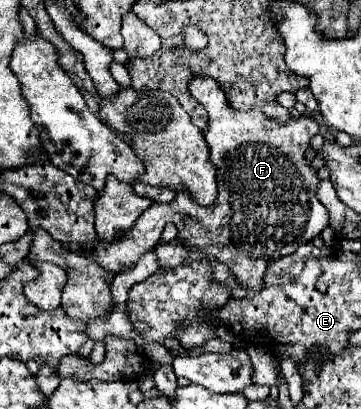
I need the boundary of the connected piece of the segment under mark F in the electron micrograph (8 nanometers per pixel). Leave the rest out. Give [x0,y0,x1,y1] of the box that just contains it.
[93,76,329,292]

